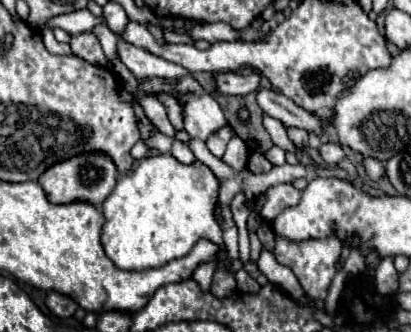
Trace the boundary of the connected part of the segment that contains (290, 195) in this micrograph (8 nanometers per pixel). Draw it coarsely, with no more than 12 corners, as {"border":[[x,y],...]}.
{"border":[[292,184],[266,192],[262,218],[272,222],[284,208],[296,206],[300,192]]}

